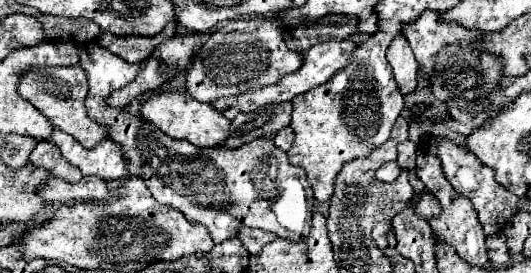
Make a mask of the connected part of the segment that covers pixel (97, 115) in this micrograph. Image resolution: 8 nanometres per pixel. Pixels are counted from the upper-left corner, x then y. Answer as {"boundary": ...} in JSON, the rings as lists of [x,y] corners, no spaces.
{"boundary":[[[92,40],[80,44],[80,66],[90,82],[86,96],[88,116],[110,128],[106,138],[122,146],[128,174],[142,178],[160,204],[174,206],[186,220],[204,224],[216,244],[236,236],[240,226],[260,228],[294,242],[306,238],[314,214],[314,196],[304,178],[306,172],[298,166],[290,166],[286,152],[276,148],[274,142],[258,138],[234,150],[222,146],[198,150],[198,146],[186,140],[166,136],[154,124],[148,124],[140,116],[132,116],[128,110],[106,106],[106,98],[112,90],[124,88],[130,78],[136,78],[140,72],[138,64],[124,62]]]}

